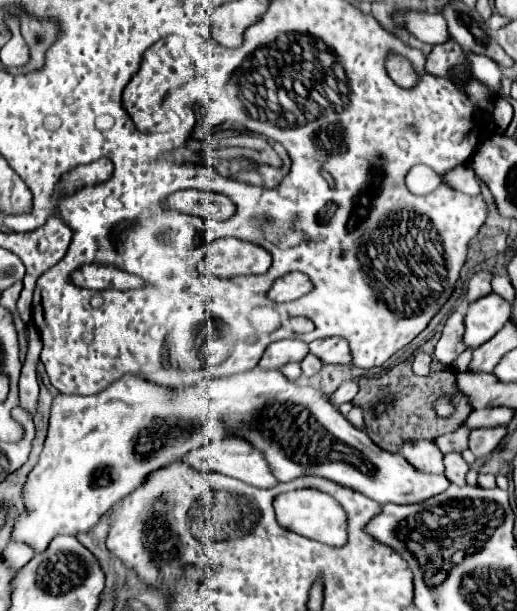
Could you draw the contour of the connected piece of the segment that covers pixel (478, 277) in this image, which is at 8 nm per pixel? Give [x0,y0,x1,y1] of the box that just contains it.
[467,270,493,302]

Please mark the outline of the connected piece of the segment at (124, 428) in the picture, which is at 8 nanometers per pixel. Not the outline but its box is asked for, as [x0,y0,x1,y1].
[13,366,449,552]

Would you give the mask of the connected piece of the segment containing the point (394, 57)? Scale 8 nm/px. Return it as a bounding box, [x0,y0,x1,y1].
[385,53,418,88]

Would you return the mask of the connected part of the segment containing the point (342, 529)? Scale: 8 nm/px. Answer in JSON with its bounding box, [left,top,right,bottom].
[275,488,347,546]

